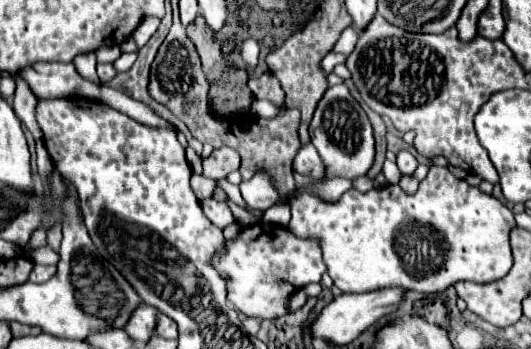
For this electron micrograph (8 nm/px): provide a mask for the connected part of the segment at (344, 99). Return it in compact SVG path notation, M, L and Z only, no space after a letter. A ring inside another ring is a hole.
M333 85L317 105L313 121L309 125L311 143L317 147L321 159L325 159L327 175L341 175L347 179L365 175L375 157L373 127L363 107L353 99L345 85Z

